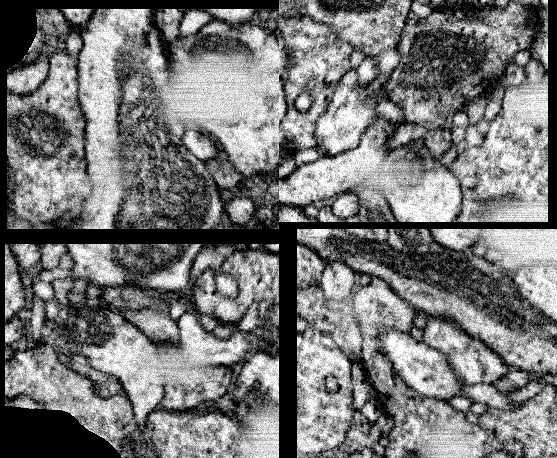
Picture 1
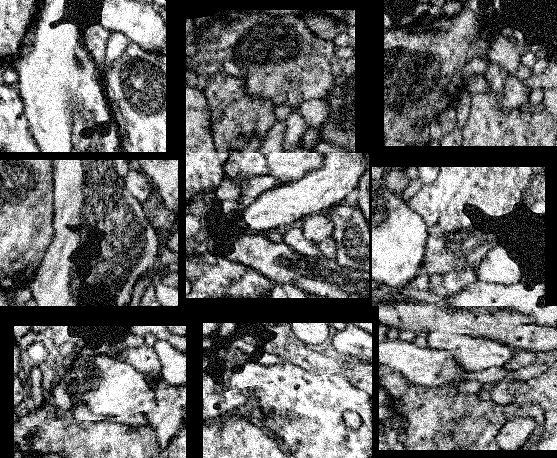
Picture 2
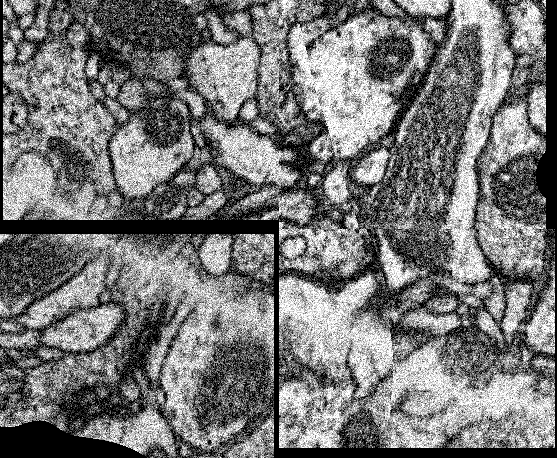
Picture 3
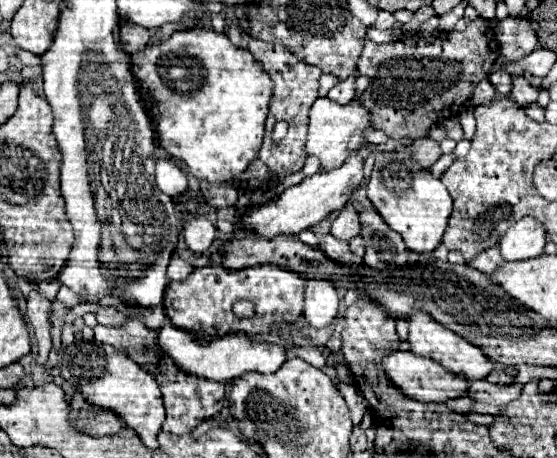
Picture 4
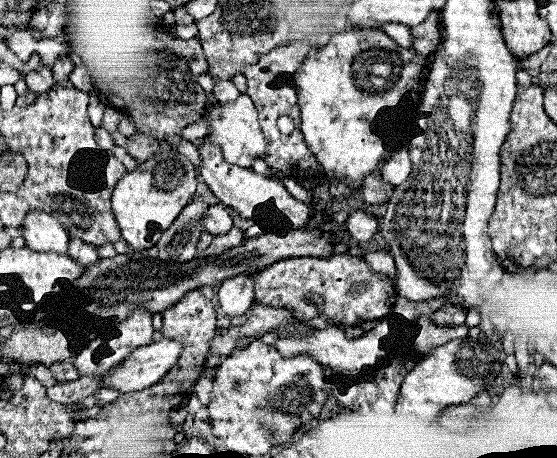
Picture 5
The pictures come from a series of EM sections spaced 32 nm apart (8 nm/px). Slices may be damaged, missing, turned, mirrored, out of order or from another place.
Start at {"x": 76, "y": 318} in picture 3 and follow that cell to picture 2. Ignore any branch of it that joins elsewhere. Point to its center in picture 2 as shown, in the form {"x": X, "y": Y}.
{"x": 428, "y": 368}

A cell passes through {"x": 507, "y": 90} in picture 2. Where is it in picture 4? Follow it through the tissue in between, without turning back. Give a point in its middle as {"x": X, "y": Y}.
{"x": 523, "y": 94}

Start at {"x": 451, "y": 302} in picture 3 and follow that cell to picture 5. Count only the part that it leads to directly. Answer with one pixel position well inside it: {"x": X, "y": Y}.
{"x": 449, "y": 317}

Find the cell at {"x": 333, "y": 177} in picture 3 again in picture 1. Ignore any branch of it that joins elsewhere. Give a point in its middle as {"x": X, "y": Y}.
{"x": 240, "y": 212}

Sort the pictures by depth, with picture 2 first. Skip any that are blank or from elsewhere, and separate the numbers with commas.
2, 1, 5, 4, 3

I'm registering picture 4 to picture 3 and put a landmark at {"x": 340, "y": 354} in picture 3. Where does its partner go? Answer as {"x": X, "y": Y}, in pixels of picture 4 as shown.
{"x": 173, "y": 410}

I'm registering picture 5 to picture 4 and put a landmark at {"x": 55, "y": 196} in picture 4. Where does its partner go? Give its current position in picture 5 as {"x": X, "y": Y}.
{"x": 504, "y": 188}

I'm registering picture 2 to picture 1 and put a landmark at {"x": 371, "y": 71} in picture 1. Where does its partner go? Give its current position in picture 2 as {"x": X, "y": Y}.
{"x": 304, "y": 120}

